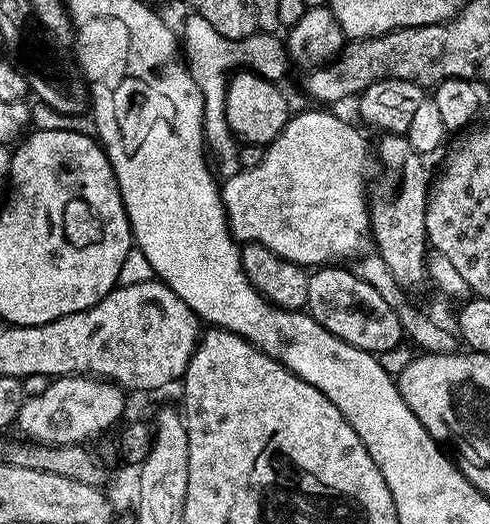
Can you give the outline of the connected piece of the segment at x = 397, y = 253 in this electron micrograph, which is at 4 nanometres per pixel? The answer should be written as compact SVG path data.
M383 134L377 144L377 164L383 167L379 181L374 181L367 197L367 215L371 218L370 235L373 237L374 251L385 258L385 266L400 288L419 288L428 279L427 274L427 198L429 176L423 165L424 157L407 141L403 134Z

